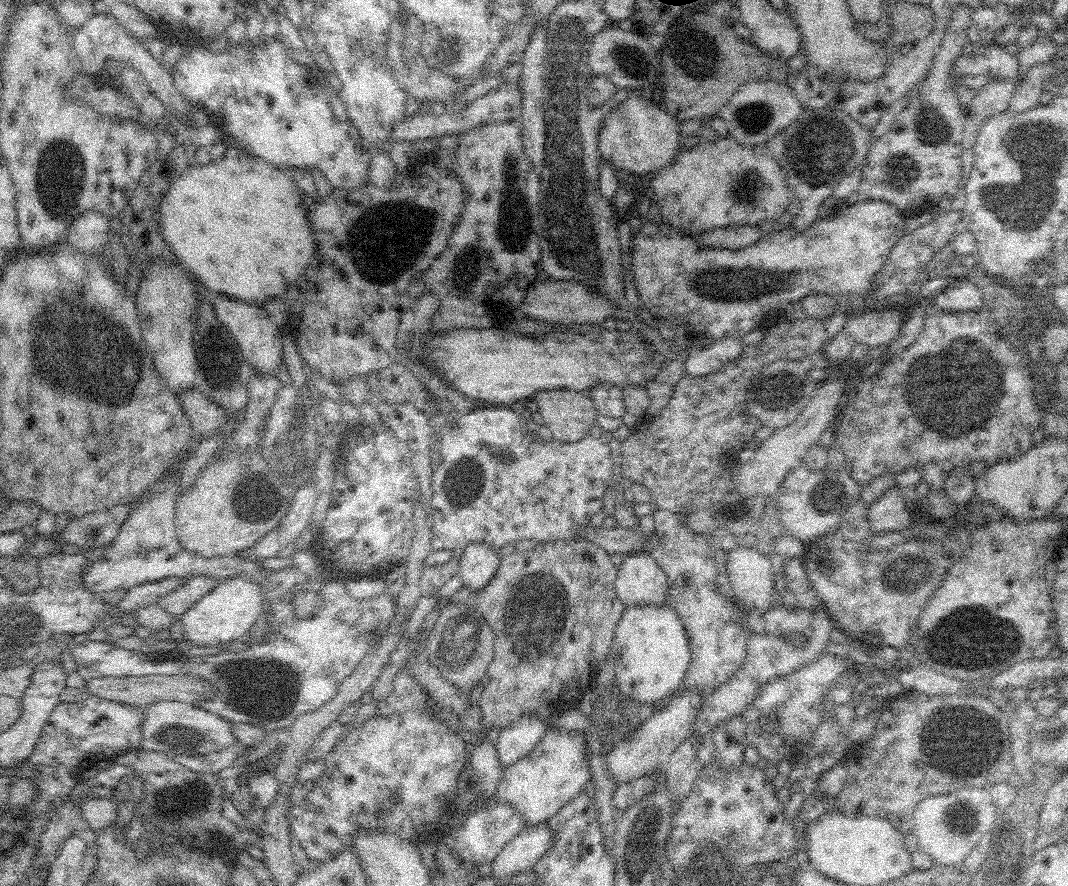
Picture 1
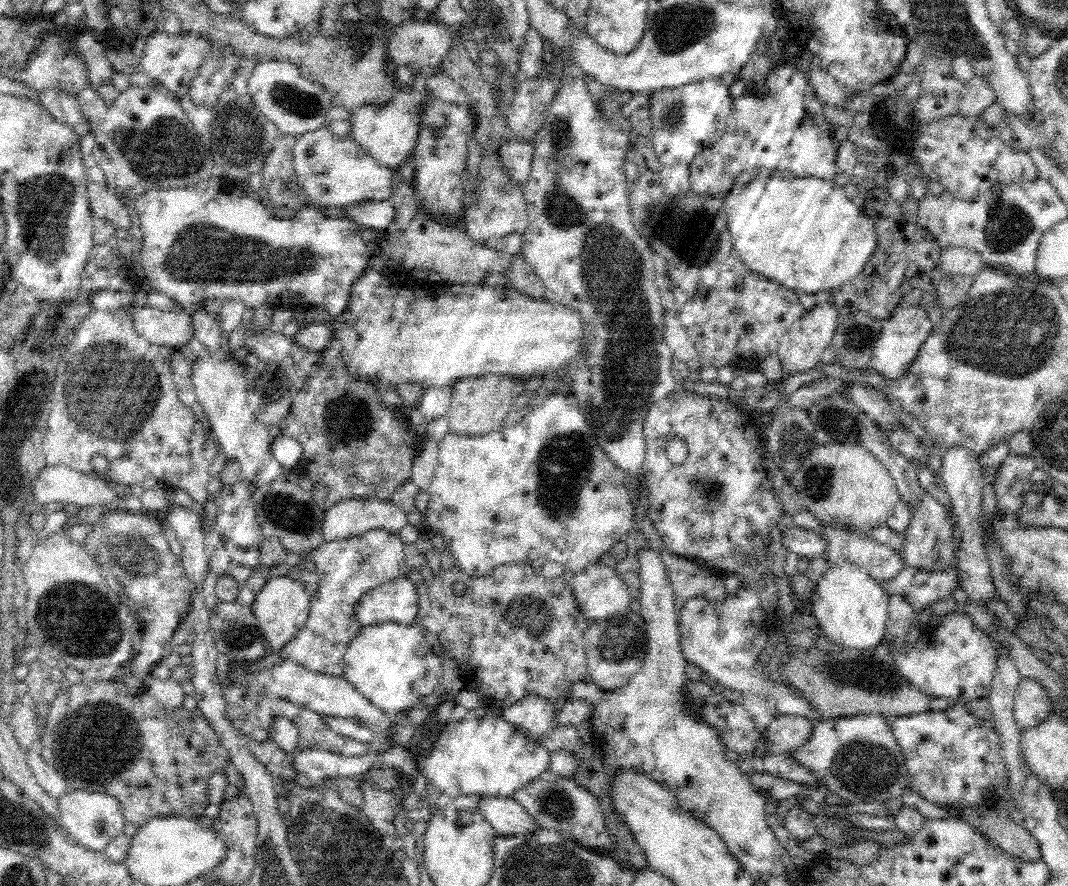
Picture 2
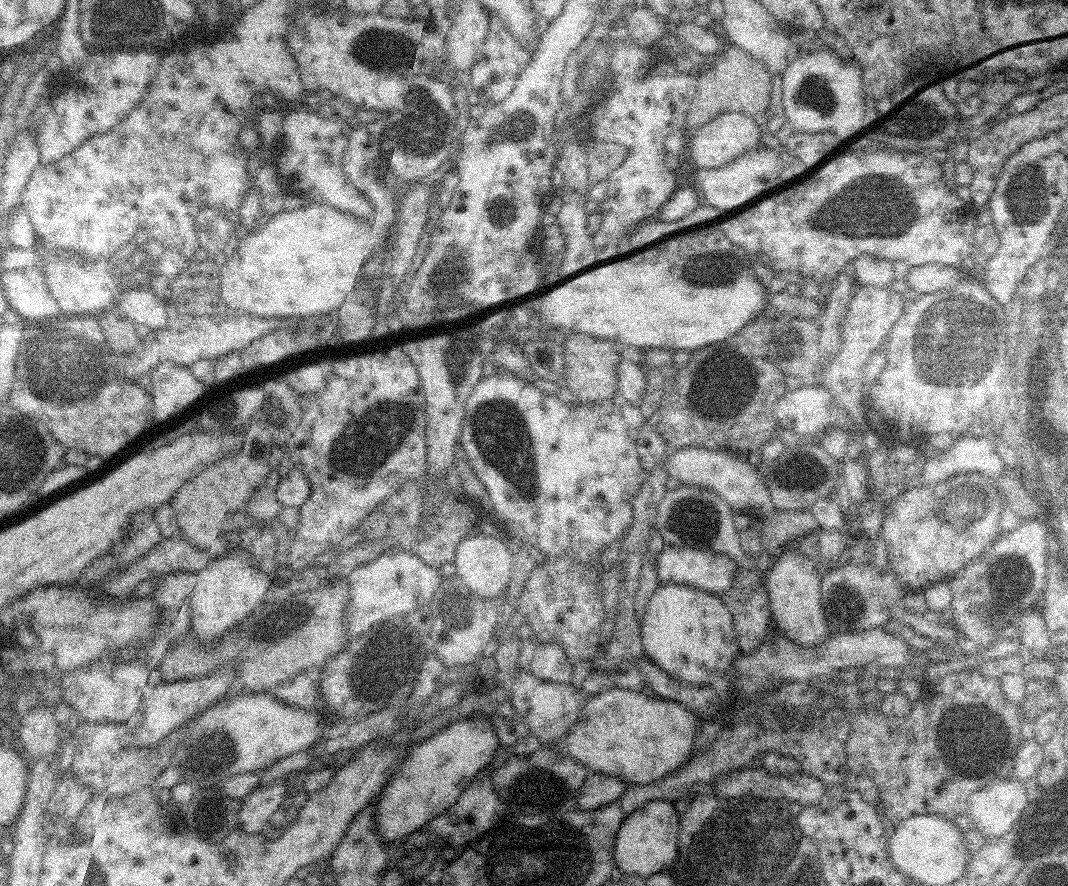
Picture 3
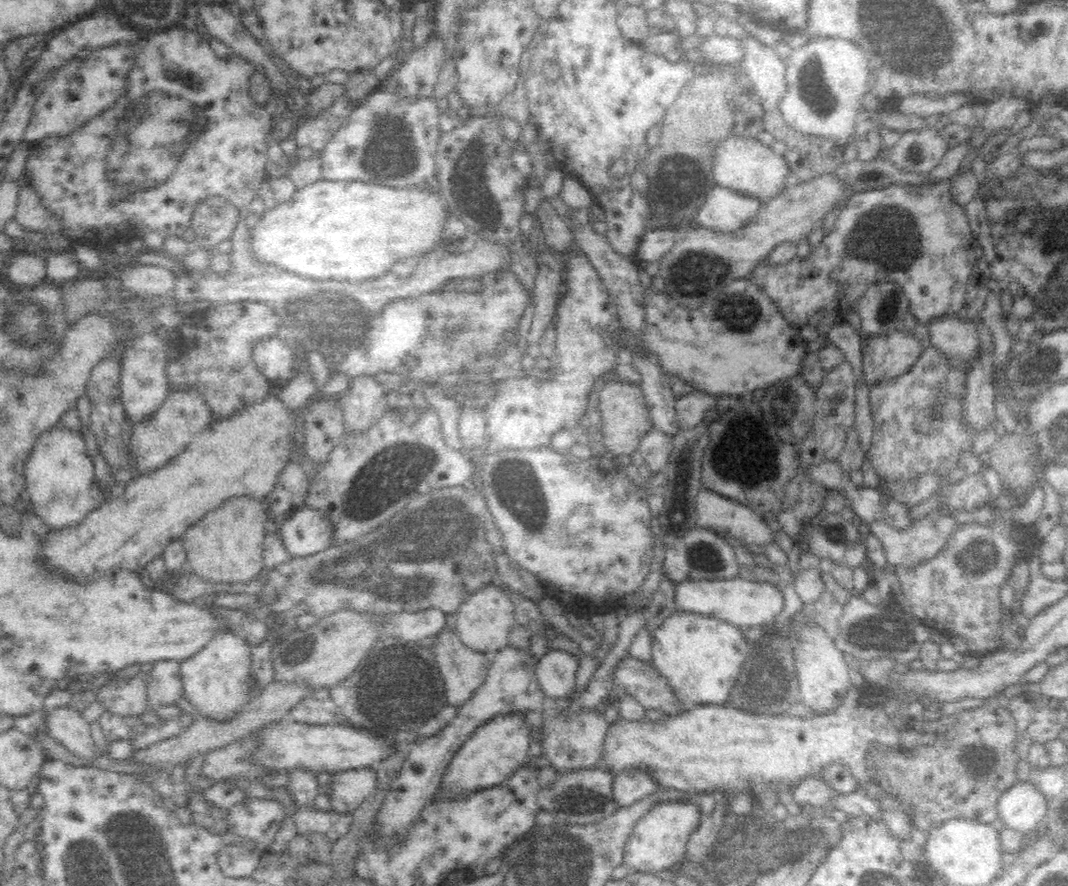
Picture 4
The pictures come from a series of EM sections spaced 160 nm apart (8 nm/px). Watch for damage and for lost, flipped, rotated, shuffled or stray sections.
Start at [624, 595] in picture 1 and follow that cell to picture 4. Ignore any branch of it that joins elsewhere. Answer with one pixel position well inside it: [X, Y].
[740, 603]

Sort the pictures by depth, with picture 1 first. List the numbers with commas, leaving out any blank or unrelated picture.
1, 2, 3, 4

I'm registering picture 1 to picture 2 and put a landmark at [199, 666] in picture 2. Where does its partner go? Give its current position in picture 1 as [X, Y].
[857, 667]

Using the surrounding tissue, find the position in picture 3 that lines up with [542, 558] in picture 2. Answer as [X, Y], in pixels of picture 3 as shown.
[527, 513]

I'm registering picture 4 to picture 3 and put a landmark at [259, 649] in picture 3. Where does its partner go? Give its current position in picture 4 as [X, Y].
[257, 682]

